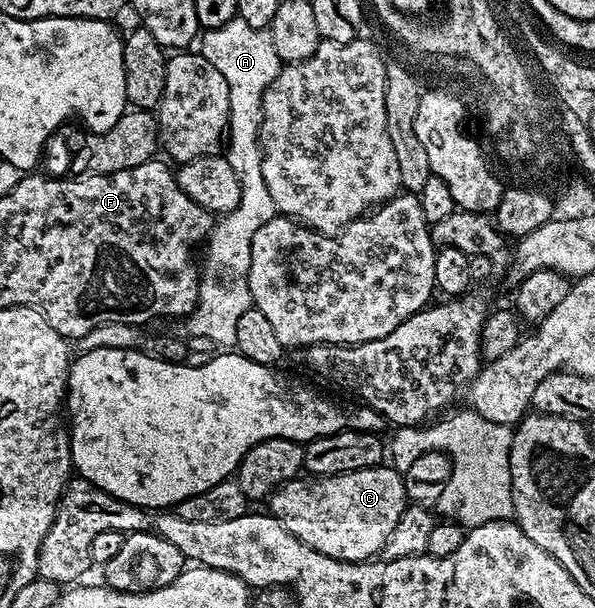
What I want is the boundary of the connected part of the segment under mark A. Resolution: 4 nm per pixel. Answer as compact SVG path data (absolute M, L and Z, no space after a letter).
M238 16L232 18L230 22L226 22L221 28L203 30L202 42L201 52L205 56L205 60L209 60L209 64L213 64L213 68L217 68L217 72L221 72L221 76L225 76L225 84L229 84L229 122L225 135L225 150L227 146L225 157L227 163L233 168L233 172L237 174L241 188L241 200L237 204L237 208L233 208L233 212L222 215L211 227L211 233L205 242L208 254L207 270L205 266L205 273L199 283L199 299L195 310L182 319L181 325L184 330L182 333L188 339L204 338L205 341L219 346L215 348L231 348L234 347L237 340L239 317L253 306L251 293L247 287L253 232L257 232L257 228L261 228L261 224L265 224L265 220L273 220L277 217L273 196L269 196L269 188L265 188L265 176L261 176L263 152L259 149L259 125L263 119L263 93L267 91L267 85L279 75L281 59L278 50L273 48L273 36L270 29L249 28L249 24L245 24Z

